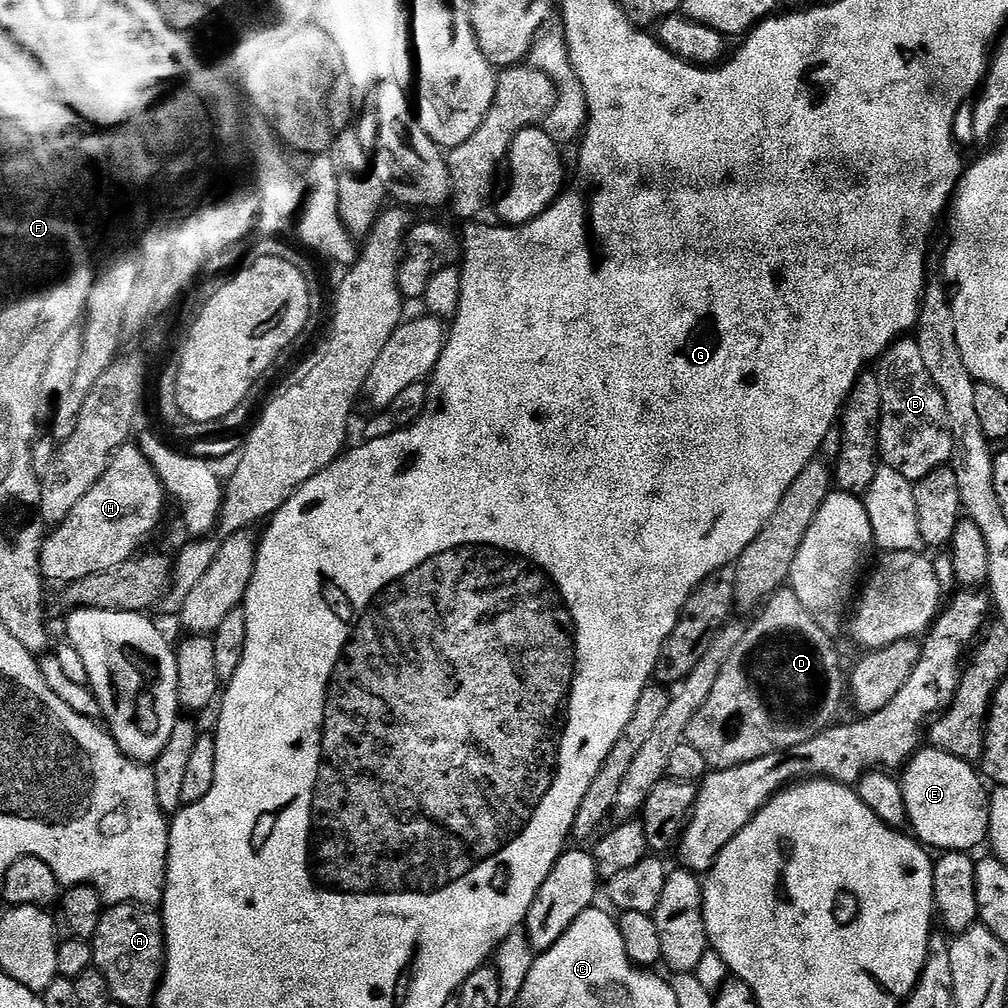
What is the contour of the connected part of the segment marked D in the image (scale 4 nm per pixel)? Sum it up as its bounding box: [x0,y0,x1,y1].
[687,586,846,770]

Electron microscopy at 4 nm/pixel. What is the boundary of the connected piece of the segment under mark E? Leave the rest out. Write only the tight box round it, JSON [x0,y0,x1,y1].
[899,746,990,853]

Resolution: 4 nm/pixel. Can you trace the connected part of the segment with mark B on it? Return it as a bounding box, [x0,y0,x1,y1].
[879,338,955,482]

